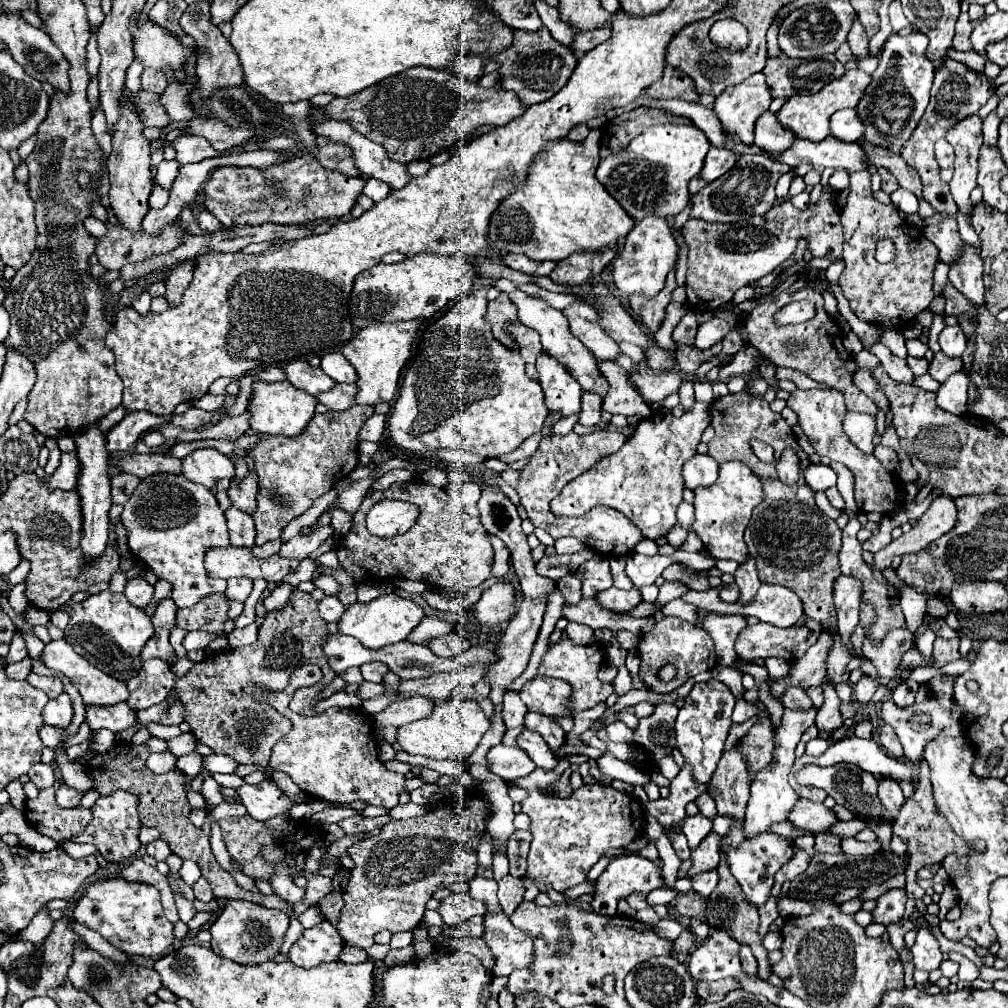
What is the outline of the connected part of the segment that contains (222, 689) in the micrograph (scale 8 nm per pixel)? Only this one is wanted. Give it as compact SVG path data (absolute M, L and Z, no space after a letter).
M294 590L286 608L268 612L254 644L224 650L194 664L186 676L176 680L174 690L186 706L184 718L196 740L210 746L216 754L234 758L238 764L256 764L258 768L266 768L272 746L288 734L292 722L272 706L256 702L252 690L284 690L290 674L304 664L326 668L328 686L336 674L328 666L328 658L324 658L324 638L328 638L328 626L318 616L318 600L302 590Z

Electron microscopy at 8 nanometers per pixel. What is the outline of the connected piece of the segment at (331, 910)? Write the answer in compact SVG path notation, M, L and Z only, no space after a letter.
M330 892L330 894L324 896L318 904L320 904L320 910L322 910L322 914L326 916L326 920L336 926L336 924L338 924L338 918L340 918L340 908L344 906L342 894L340 894L340 892Z

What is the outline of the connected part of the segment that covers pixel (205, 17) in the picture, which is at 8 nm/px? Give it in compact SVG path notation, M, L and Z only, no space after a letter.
M196 2L196 6L188 4L186 12L180 18L180 26L186 34L196 38L196 46L200 48L200 58L198 58L200 62L196 64L196 74L200 78L204 98L208 98L212 94L212 90L218 86L240 86L242 84L242 70L240 70L240 62L236 58L236 52L232 50L232 46L228 46L228 40L222 36L218 26L212 26L208 2Z

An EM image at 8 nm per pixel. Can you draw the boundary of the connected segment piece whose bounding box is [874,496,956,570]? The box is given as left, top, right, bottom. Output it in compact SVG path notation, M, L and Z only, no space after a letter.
M938 496L932 500L928 510L918 518L916 526L900 538L892 540L886 548L874 554L874 566L878 570L890 566L894 556L904 556L908 552L920 552L924 546L946 534L956 524L956 506L948 496Z

